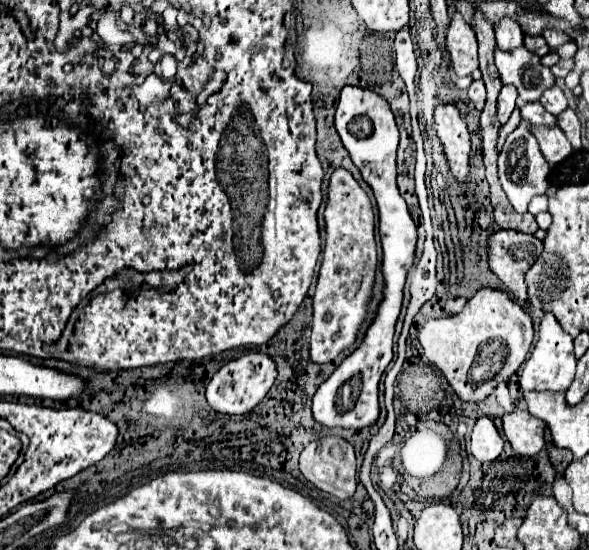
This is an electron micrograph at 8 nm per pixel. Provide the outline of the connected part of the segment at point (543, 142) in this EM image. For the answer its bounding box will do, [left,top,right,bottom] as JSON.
[530,125,573,165]

